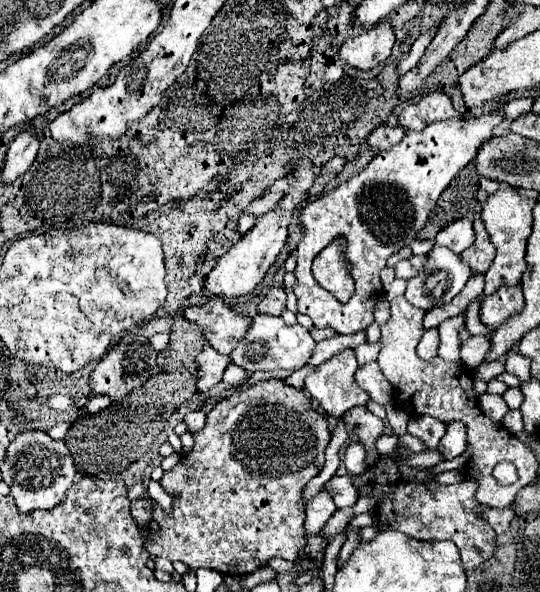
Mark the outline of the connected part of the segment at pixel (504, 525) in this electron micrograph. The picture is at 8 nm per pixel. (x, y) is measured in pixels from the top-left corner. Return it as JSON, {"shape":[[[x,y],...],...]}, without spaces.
{"shape":[[[480,508],[480,518],[486,520],[486,524],[496,532],[496,534],[504,534],[510,530],[510,522],[516,516],[512,508],[504,508],[504,510],[494,510],[494,508]]]}

